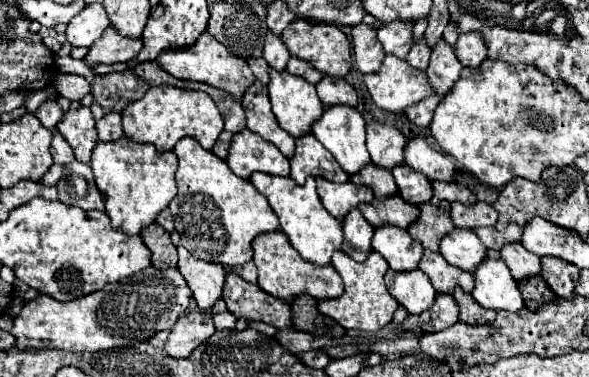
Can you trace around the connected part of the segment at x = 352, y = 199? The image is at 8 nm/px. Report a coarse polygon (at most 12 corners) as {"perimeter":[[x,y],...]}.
{"perimeter":[[316,179],[324,207],[338,221],[362,201],[370,187],[352,181]]}

